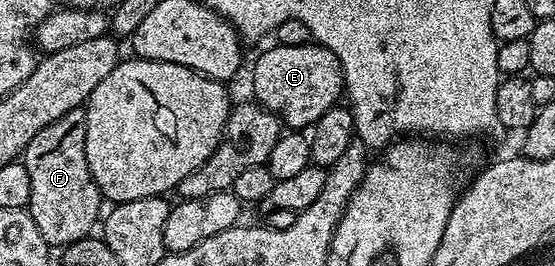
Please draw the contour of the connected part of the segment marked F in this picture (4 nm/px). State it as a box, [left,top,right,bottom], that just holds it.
[21,109,101,248]

